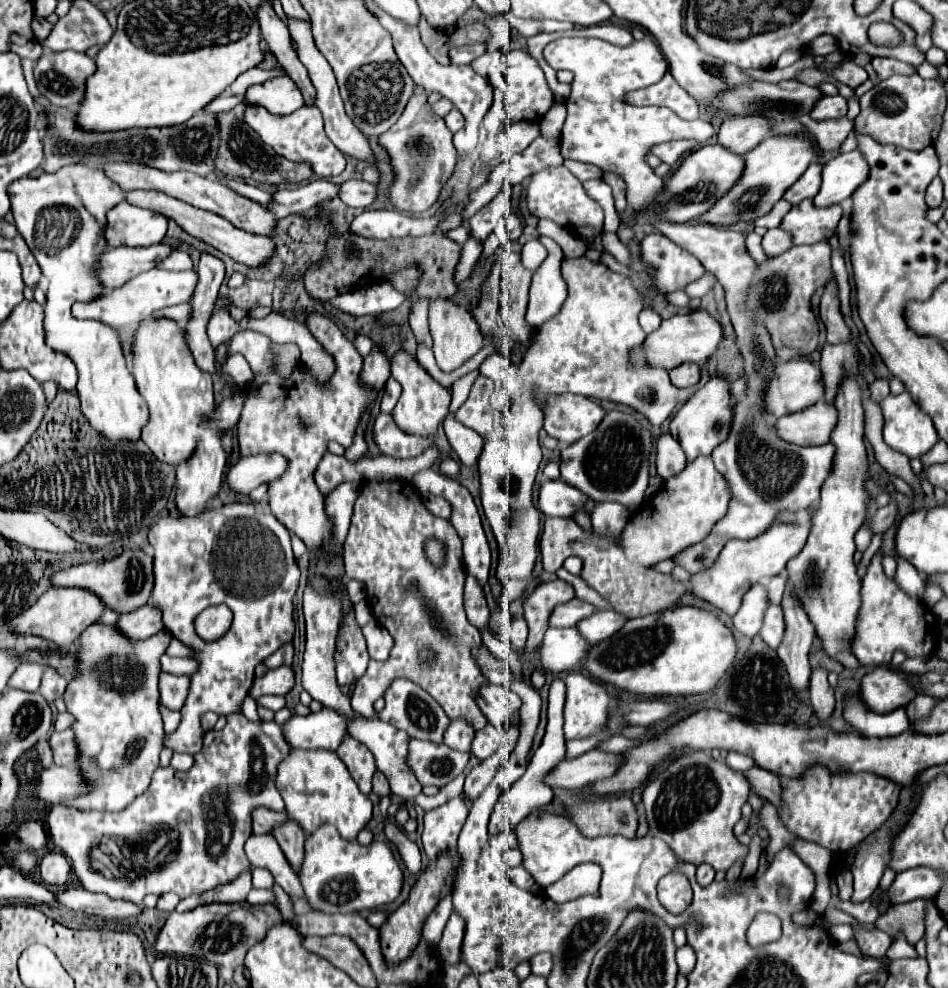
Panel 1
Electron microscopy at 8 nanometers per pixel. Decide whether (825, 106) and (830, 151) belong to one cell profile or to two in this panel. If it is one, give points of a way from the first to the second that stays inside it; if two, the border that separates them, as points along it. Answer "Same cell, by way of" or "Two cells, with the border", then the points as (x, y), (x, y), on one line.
Two cells, with the border (810, 114), (810, 117), (816, 121), (839, 119), (840, 117), (847, 116)

